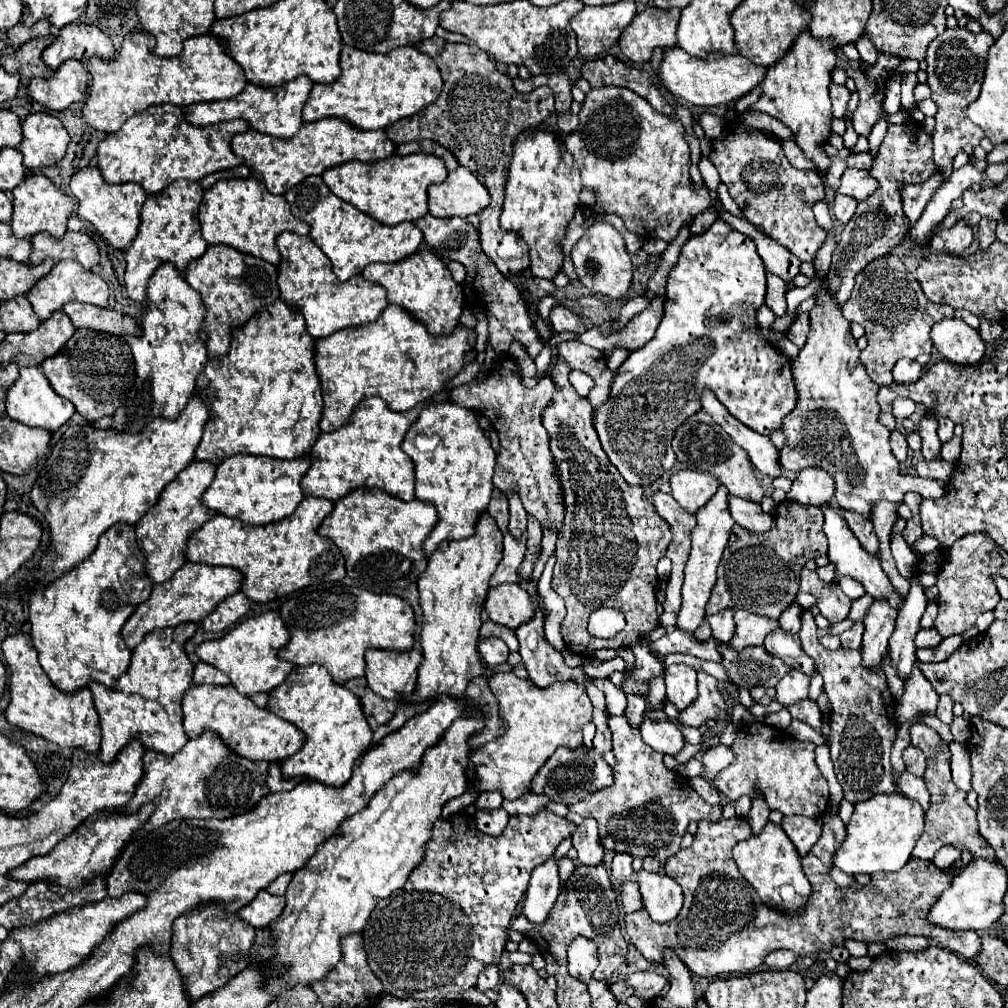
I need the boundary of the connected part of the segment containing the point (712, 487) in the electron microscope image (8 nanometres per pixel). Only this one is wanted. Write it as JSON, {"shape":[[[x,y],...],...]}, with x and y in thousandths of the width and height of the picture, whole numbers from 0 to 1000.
{"shape":[[[680,465],[666,473],[666,491],[684,509],[691,509],[709,491],[711,483],[713,477],[697,467]]]}

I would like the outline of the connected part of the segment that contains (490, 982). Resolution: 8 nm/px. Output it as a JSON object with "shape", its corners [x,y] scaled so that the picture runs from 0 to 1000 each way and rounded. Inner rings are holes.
{"shape":[[[483,957],[473,973],[473,981],[475,983],[483,983],[483,981],[491,981],[495,977],[495,959],[493,957]]]}

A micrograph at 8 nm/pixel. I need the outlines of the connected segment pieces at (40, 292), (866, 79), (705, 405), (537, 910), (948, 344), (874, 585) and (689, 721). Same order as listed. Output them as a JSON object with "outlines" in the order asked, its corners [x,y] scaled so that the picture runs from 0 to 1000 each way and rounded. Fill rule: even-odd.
{"outlines":[[[[59,259],[51,267],[49,273],[45,273],[39,281],[35,281],[35,285],[27,291],[27,297],[29,297],[31,305],[33,305],[33,309],[37,311],[37,314],[43,318],[53,309],[61,307],[68,299],[80,299],[80,301],[90,301],[90,303],[96,303],[96,305],[106,305],[108,285],[98,273],[94,273],[90,269],[82,269],[78,265],[78,261],[74,261],[74,259]]],[[[872,53],[870,63],[856,63],[852,68],[840,68],[840,74],[848,80],[850,92],[852,92],[852,106],[846,112],[846,128],[848,132],[862,136],[866,124],[874,116],[874,106],[878,98],[878,82],[888,72],[888,68],[894,64],[894,57]]],[[[699,387],[695,393],[696,405],[707,414],[709,420],[713,420],[719,430],[743,449],[745,459],[749,465],[753,465],[757,471],[763,473],[775,473],[777,465],[773,461],[773,445],[765,439],[763,434],[757,434],[743,424],[737,424],[719,404],[712,398],[709,391],[704,387]]],[[[545,852],[543,856],[531,860],[531,864],[527,866],[527,876],[525,876],[517,906],[529,918],[539,918],[553,888],[555,888],[553,856],[549,852]]],[[[936,316],[924,324],[926,344],[943,360],[967,362],[977,352],[977,340],[971,328],[953,316]]],[[[816,499],[814,501],[816,505],[816,511],[818,511],[818,521],[816,521],[816,527],[818,527],[818,533],[822,537],[822,555],[830,561],[830,572],[843,571],[852,576],[857,582],[858,587],[872,594],[872,592],[880,592],[884,596],[884,602],[892,604],[894,602],[894,594],[892,590],[888,588],[888,582],[884,580],[882,572],[878,570],[878,566],[874,564],[872,557],[870,555],[864,555],[864,551],[860,551],[860,547],[856,547],[856,543],[852,543],[852,537],[850,533],[846,531],[846,527],[840,523],[840,517],[832,511],[832,507],[828,507],[824,503],[824,499]]],[[[697,666],[691,668],[691,674],[693,674],[693,689],[680,705],[674,707],[672,717],[680,721],[695,721],[701,713],[719,715],[721,712],[719,693],[711,674]]]]}

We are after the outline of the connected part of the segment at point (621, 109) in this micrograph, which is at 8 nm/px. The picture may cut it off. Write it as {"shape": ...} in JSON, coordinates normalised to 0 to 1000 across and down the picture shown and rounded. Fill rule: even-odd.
{"shape":[[[586,88],[574,110],[574,126],[564,132],[561,146],[576,170],[578,186],[590,191],[592,205],[614,213],[626,231],[640,237],[656,235],[664,241],[676,225],[705,205],[703,189],[688,188],[678,124],[654,114],[624,88]]]}

